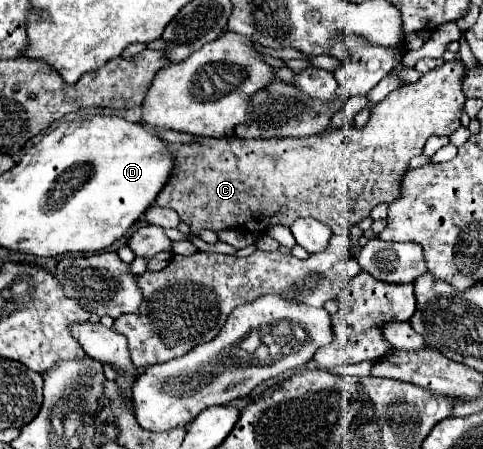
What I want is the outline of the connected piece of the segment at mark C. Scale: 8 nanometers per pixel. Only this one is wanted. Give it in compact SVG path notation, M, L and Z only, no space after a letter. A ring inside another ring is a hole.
M451 60L445 62L433 70L429 70L427 74L423 74L415 84L403 84L399 90L393 90L385 100L381 100L373 110L371 110L371 120L369 124L357 132L357 128L353 128L351 124L335 130L335 132L323 132L317 136L307 136L307 138L273 138L273 140L239 140L239 138L199 138L193 144L171 144L169 148L173 150L175 156L175 172L171 174L167 186L161 190L161 194L157 196L155 204L157 206L165 206L165 208L173 208L179 218L183 222L187 222L191 226L191 234L199 234L199 230L209 228L213 232L219 232L223 228L241 228L241 230L253 230L253 233L258 233L268 230L269 227L275 224L283 224L283 226L291 226L297 218L301 216L311 216L323 224L327 224L331 228L333 234L345 234L351 226L355 226L357 222L361 222L363 218L369 218L371 210L381 204L387 202L391 204L399 194L401 194L401 176L405 174L405 170L409 168L409 160L413 156L419 156L423 152L423 146L427 142L427 138L431 136L449 136L451 132L455 132L461 126L461 112L465 106L465 96L463 96L463 74L467 74L467 68L461 60Z

